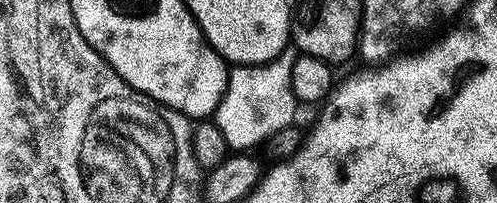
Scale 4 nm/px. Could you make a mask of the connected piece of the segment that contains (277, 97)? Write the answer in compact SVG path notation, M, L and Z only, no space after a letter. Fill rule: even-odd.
M282 57L257 67L234 66L225 99L216 109L215 122L229 147L234 152L245 153L253 149L249 147L259 146L264 139L277 137L285 127L294 126L297 110L295 63L292 58Z

